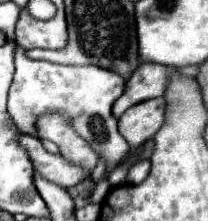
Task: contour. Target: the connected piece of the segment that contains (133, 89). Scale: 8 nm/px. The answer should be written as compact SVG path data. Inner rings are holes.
M144 62L142 66L138 66L138 70L126 82L124 94L112 106L114 118L120 118L124 114L124 110L128 110L130 106L134 106L138 102L162 96L166 82L168 82L166 66L156 66L152 62Z

